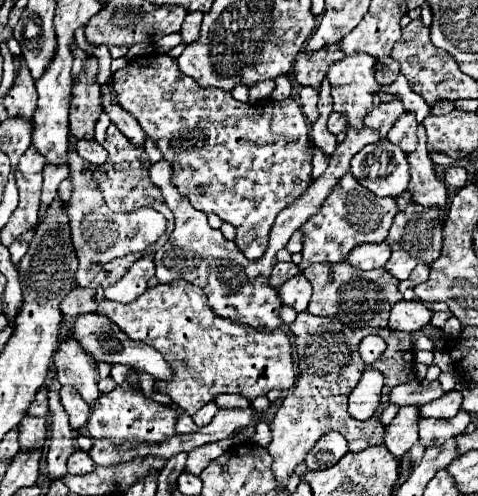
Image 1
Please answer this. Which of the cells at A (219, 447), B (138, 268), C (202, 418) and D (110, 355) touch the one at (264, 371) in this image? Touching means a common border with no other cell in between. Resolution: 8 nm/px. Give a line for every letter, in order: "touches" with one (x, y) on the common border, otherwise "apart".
A: apart
B: touches (130, 301)
C: touches (202, 406)
D: touches (140, 342)

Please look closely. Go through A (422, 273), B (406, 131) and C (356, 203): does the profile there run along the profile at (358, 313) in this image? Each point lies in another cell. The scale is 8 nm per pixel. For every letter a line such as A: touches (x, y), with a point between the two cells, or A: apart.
A: touches (398, 288)
B: apart
C: touches (323, 263)

